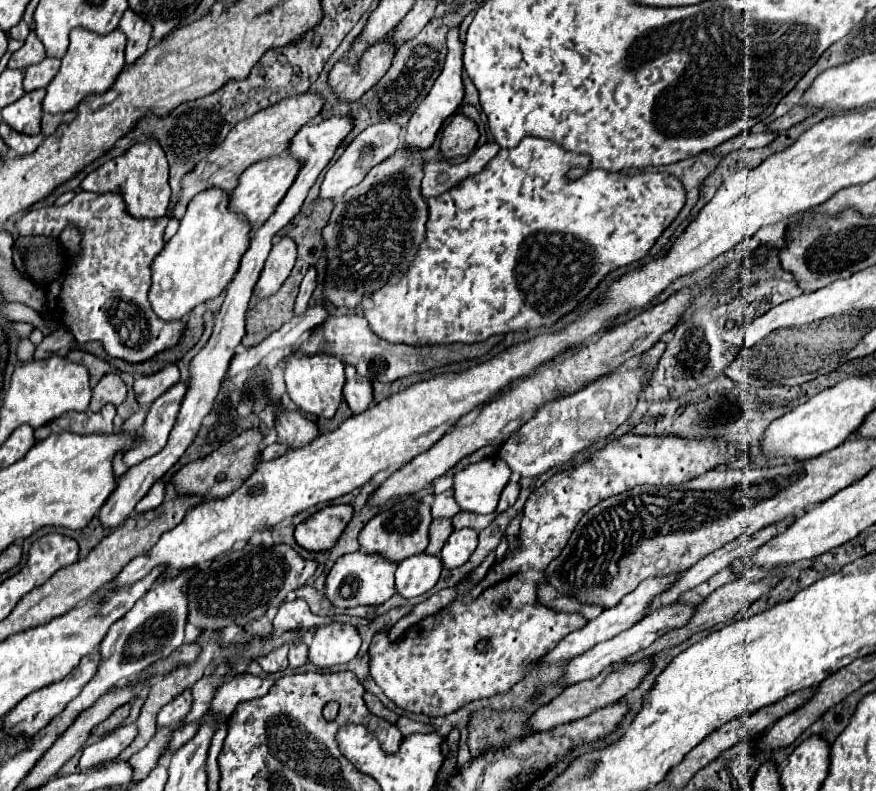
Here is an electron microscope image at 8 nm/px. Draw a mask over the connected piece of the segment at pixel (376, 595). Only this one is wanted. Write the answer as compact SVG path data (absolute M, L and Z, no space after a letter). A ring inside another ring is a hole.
M364 552L344 554L342 558L336 560L326 578L326 598L338 608L384 604L388 598L392 598L392 594L396 594L394 572L396 562L382 558L380 554L364 554Z

